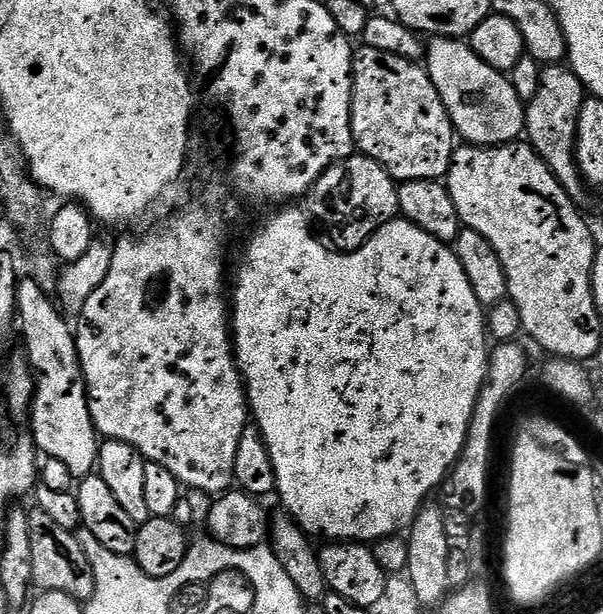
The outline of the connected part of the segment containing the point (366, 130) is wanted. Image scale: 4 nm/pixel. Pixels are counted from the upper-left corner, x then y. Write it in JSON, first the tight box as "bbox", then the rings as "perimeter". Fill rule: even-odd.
{"bbox":[350,45,455,183],"perimeter":[[[358,45],[353,56],[350,126],[356,149],[375,159],[398,183],[431,182],[448,175],[455,149],[453,122],[435,84],[418,63]]]}

